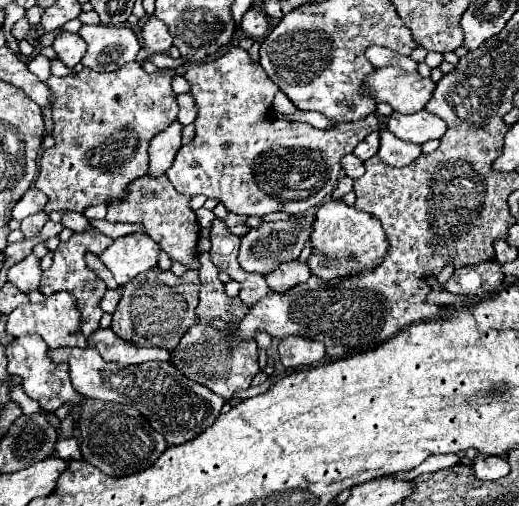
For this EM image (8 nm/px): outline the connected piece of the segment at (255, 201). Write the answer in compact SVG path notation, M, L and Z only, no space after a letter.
M229 47L209 63L191 65L185 79L191 83L199 109L197 133L189 145L179 149L167 177L179 193L213 197L235 215L265 217L275 211L301 215L317 207L337 185L341 157L353 153L365 135L379 129L377 115L337 125L331 131L267 117L279 87L241 47Z

